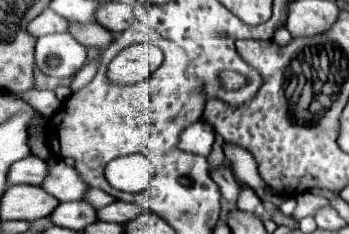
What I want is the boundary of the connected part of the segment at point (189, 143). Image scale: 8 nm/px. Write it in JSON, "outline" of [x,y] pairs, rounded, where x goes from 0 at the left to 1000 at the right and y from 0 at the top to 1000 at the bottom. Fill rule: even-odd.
{"outline":[[[567,513],[562,530],[550,530],[550,547],[533,547],[510,624],[521,624],[527,650],[596,667],[613,615],[613,581],[613,547],[602,547],[602,530],[590,530],[585,513]]]}

